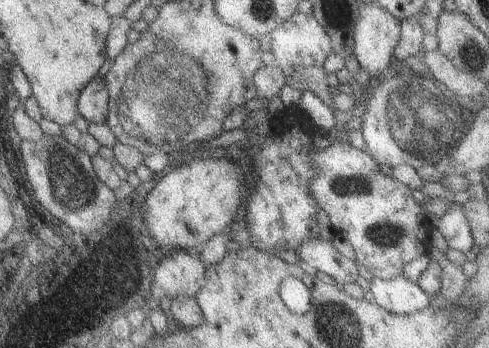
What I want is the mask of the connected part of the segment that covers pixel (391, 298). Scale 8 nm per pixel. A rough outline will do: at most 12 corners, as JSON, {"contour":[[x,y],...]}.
{"contour":[[401,275],[369,280],[371,300],[408,315],[429,305],[417,283]]}

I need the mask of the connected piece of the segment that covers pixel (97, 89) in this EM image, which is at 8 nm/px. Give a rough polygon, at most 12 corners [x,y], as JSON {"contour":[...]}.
{"contour":[[95,77],[79,92],[77,112],[104,123],[109,102],[105,80]]}

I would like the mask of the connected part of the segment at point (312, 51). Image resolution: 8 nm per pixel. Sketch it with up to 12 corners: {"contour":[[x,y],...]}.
{"contour":[[311,13],[270,32],[272,63],[286,76],[321,65],[332,51]]}

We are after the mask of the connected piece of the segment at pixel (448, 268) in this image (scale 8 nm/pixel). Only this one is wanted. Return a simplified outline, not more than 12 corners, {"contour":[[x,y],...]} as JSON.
{"contour":[[429,246],[425,254],[441,268],[438,294],[456,299],[468,280],[462,266]]}

